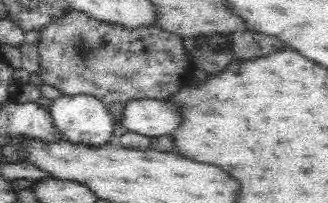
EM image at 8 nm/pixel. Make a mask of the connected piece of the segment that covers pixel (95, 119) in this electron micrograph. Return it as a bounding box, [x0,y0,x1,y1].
[48,94,115,146]

